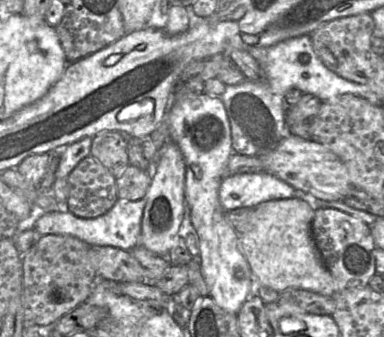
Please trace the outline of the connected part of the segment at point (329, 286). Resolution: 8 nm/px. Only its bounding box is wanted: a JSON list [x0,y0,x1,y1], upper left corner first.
[239,198,335,296]

